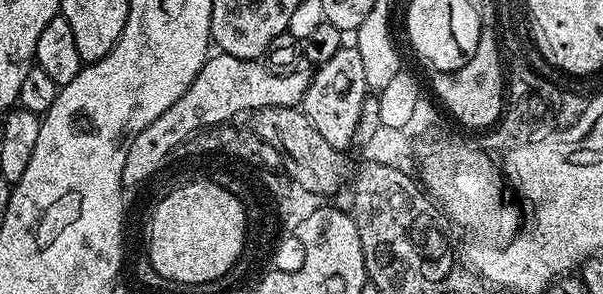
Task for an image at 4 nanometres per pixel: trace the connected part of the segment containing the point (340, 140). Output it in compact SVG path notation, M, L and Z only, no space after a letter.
M344 44L337 52L337 56L325 60L325 64L310 75L301 109L329 144L335 150L343 152L346 151L347 145L355 142L361 104L367 99L368 93L365 68L361 64L361 52L357 52L354 45Z

